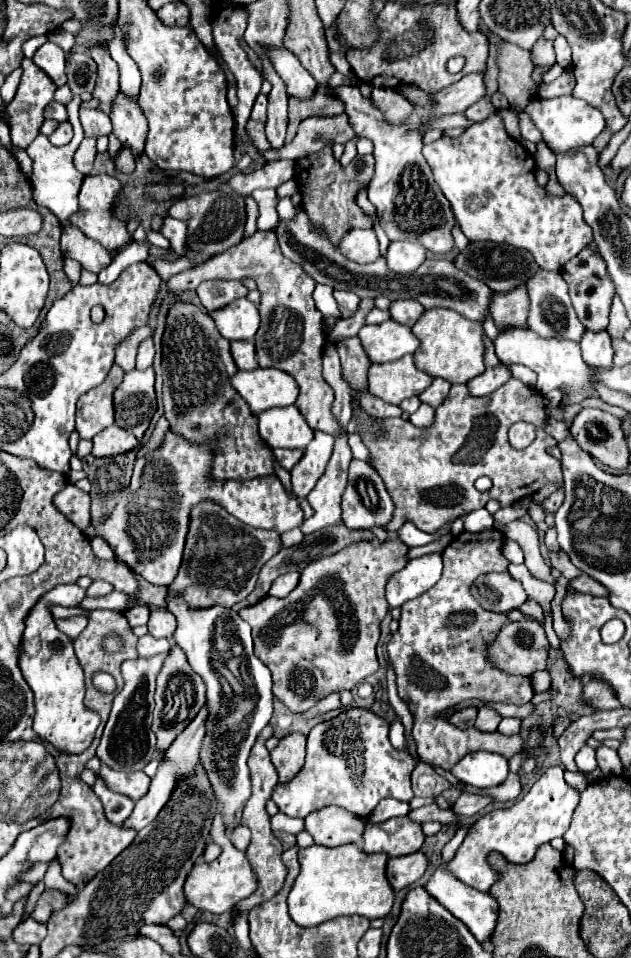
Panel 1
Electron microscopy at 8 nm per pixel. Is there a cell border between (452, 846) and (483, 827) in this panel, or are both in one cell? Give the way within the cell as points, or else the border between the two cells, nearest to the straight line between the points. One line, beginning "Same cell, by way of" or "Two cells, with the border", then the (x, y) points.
Two cells, with the border (468, 826), (468, 833), (465, 835), (464, 841), (460, 844), (458, 850), (456, 850), (452, 863), (449, 863), (449, 869), (458, 880), (483, 892)

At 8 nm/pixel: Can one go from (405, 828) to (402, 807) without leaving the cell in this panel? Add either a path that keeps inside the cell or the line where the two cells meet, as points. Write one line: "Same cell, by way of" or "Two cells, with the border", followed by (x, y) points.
Two cells, with the border (367, 822), (379, 824), (386, 822), (386, 820), (391, 820), (395, 817), (408, 816)

